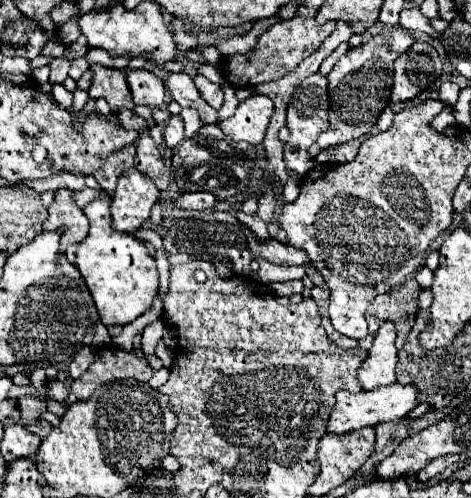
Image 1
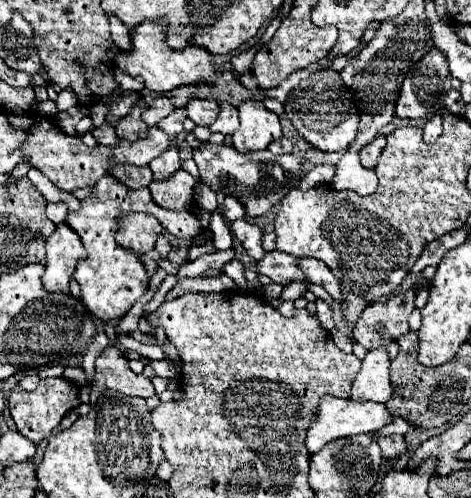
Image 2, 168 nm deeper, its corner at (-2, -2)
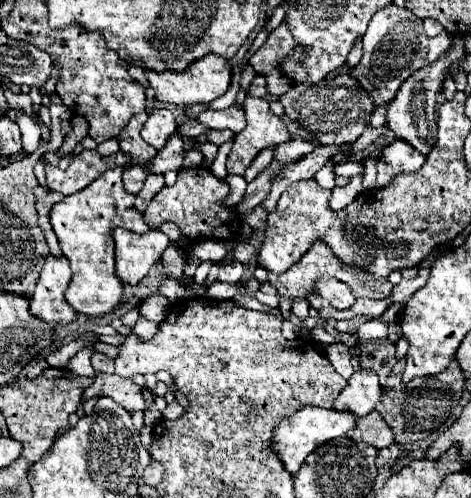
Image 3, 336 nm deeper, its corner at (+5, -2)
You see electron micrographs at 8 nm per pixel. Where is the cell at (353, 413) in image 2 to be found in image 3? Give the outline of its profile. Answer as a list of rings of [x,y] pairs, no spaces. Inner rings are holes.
[[[304,406],[302,410],[284,418],[276,426],[276,432],[270,438],[270,450],[280,458],[282,466],[286,466],[286,470],[294,476],[300,470],[306,456],[314,448],[318,448],[322,442],[344,436],[354,426],[356,426],[356,418],[350,412],[336,412],[336,410],[326,410],[326,408],[316,408],[316,406]]]

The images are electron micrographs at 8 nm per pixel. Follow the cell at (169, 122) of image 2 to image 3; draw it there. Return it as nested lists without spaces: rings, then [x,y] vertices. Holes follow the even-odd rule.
[[[190,120],[190,122],[186,122],[186,124],[182,124],[180,128],[178,128],[178,134],[182,134],[182,136],[190,136],[190,138],[196,138],[196,136],[200,136],[200,134],[208,134],[210,132],[210,128],[206,128],[202,122],[194,122],[194,120]]]

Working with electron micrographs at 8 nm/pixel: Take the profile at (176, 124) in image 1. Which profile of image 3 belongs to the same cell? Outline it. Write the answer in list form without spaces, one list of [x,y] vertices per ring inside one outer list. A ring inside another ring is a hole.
[[[150,174],[148,180],[144,182],[144,188],[136,194],[136,202],[134,202],[136,210],[144,212],[146,206],[148,206],[148,202],[156,196],[156,192],[158,192],[160,188],[164,188],[164,176],[160,176],[160,174]]]

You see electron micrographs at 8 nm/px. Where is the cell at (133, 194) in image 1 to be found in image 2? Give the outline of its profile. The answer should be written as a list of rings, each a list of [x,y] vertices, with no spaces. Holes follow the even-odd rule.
[[[143,212],[123,214],[119,216],[117,224],[119,224],[117,244],[135,250],[139,256],[143,256],[147,250],[155,246],[155,238],[163,230],[155,216]]]

